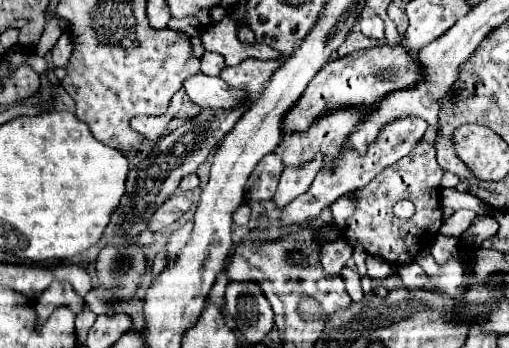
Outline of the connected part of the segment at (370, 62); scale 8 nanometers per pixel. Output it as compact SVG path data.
M386 44L372 50L352 52L320 68L320 72L306 86L304 94L298 98L298 102L284 114L282 134L304 132L318 118L334 110L356 108L358 112L362 112L372 102L376 102L376 98L382 98L384 94L388 94L388 90L400 90L404 86L412 86L412 82L420 82L420 70L418 70L418 64L408 58L408 50L404 46L390 48Z

